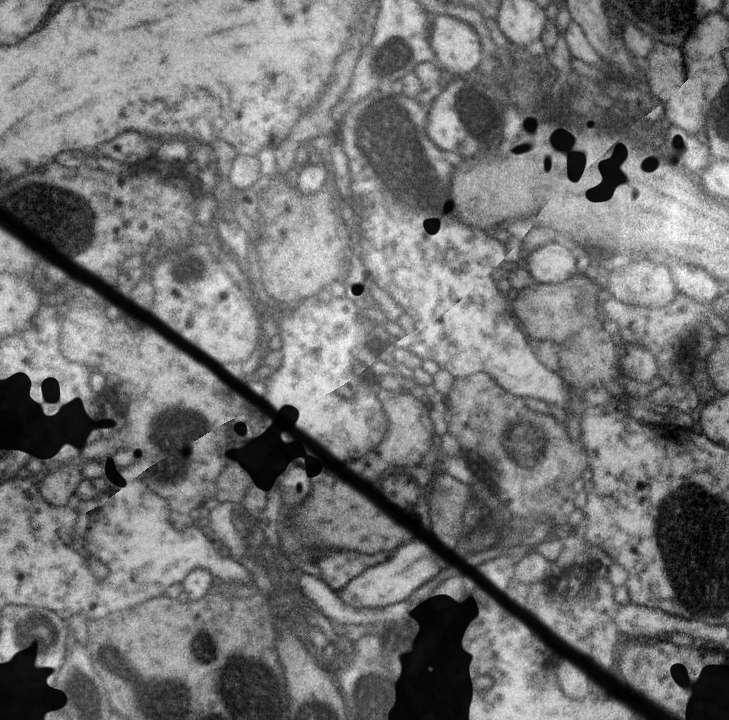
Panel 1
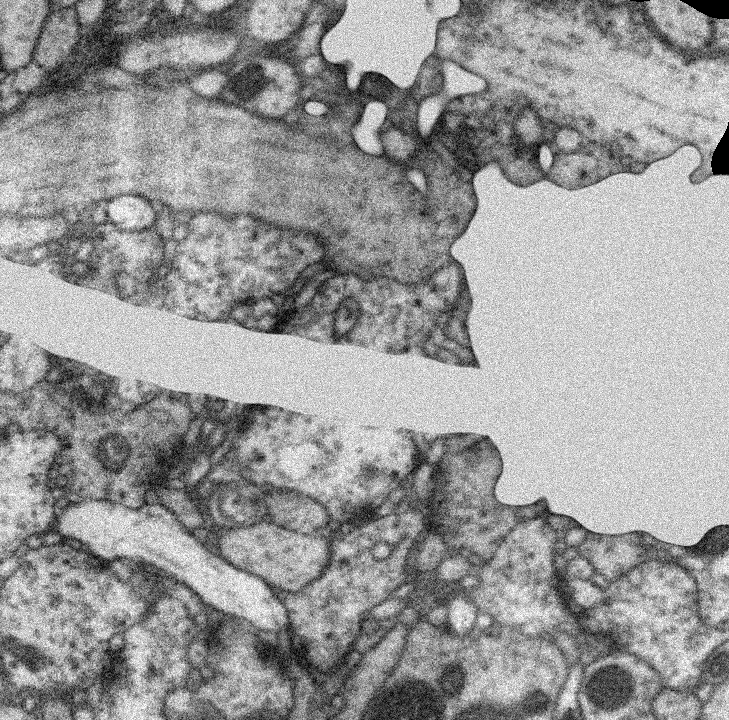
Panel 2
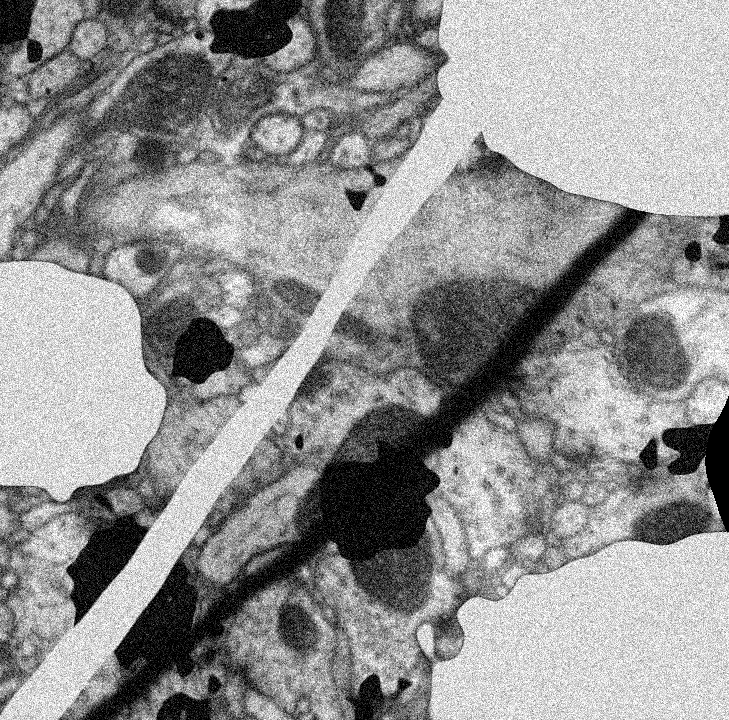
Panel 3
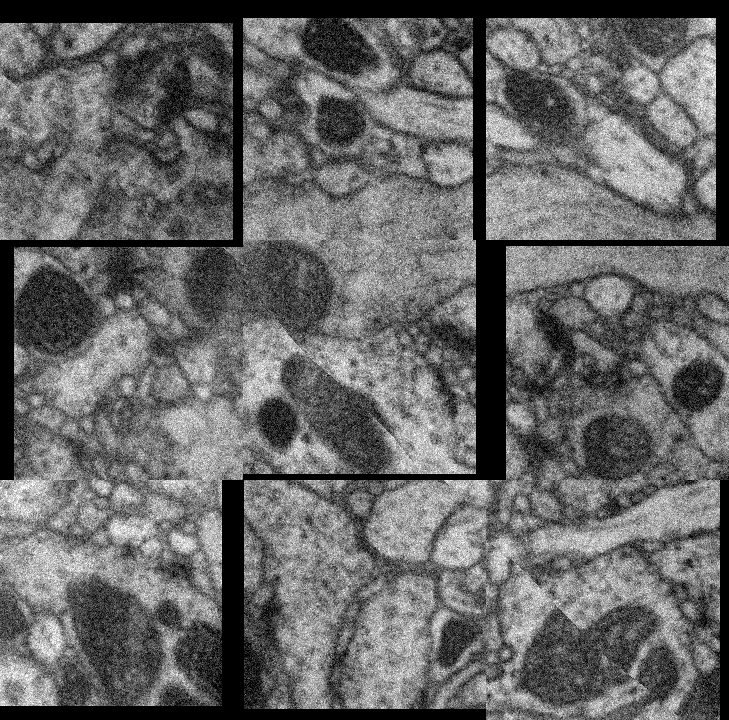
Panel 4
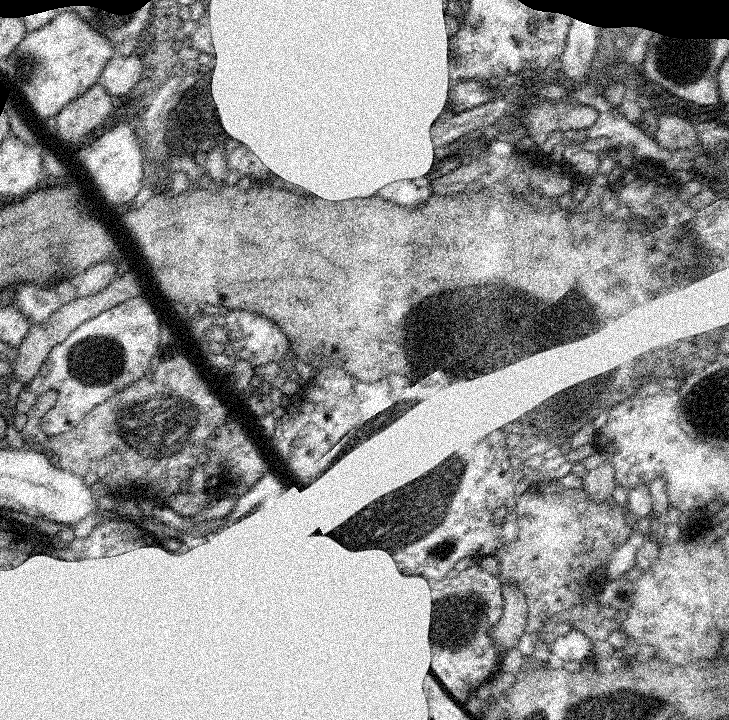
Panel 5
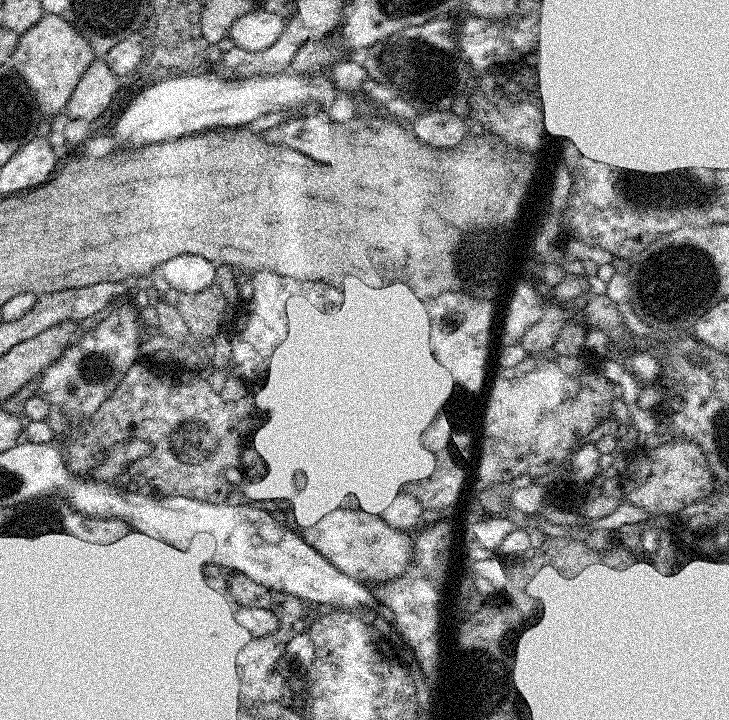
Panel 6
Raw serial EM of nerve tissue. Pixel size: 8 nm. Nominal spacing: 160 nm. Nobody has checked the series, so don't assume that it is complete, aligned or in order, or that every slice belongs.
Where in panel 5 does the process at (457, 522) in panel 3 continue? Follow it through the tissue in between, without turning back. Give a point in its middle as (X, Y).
(513, 626)

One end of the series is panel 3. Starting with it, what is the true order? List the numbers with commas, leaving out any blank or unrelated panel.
3, 5, 4, 6, 2, 1

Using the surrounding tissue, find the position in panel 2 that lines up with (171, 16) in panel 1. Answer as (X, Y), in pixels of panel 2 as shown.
(547, 27)

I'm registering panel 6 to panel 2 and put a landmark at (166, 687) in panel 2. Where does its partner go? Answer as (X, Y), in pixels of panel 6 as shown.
(268, 694)

